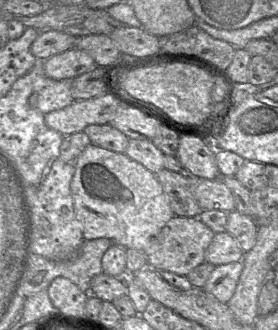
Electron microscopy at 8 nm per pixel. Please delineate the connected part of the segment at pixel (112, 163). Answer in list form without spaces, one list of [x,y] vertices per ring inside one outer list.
[[[92,144],[75,159],[74,167],[70,189],[84,240],[106,238],[113,244],[142,250],[148,255],[148,241],[175,216],[156,175],[125,153]]]

